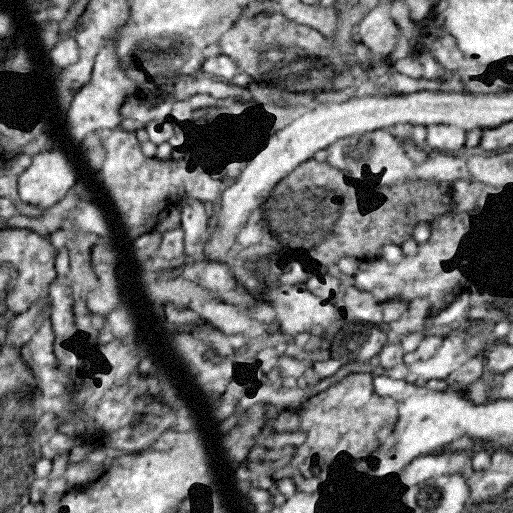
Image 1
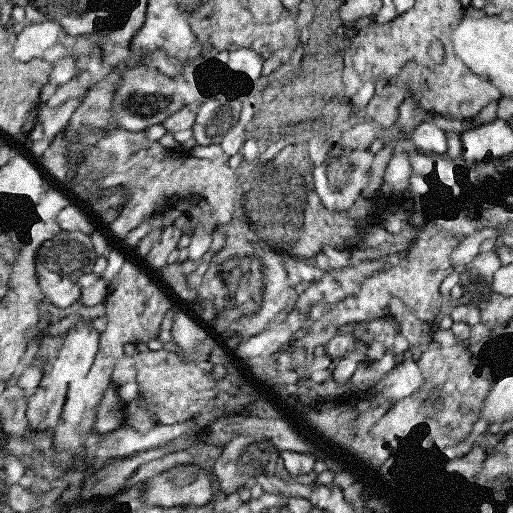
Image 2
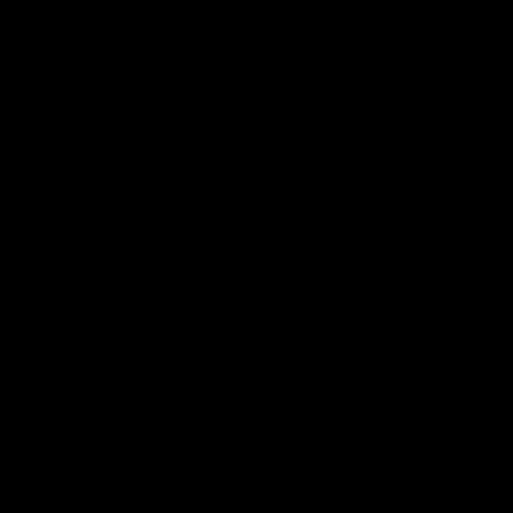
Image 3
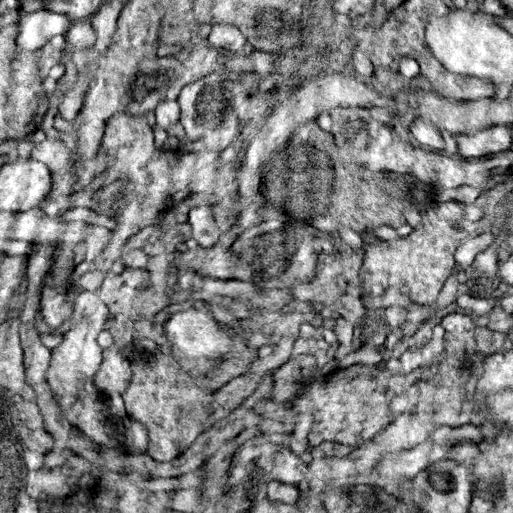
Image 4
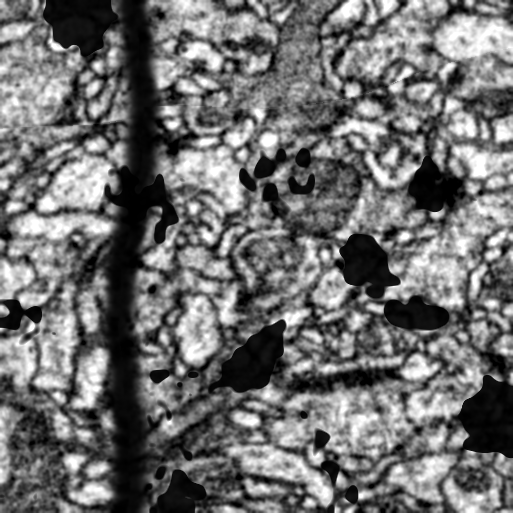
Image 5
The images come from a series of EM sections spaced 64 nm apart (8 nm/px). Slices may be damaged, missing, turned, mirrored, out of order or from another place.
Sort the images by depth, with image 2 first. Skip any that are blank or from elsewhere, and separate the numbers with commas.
2, 5, 4, 1

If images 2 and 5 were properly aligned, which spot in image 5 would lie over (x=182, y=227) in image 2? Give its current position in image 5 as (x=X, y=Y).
(x=183, y=216)

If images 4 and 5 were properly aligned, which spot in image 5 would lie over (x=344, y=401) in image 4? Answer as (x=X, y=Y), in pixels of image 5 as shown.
(x=358, y=410)

